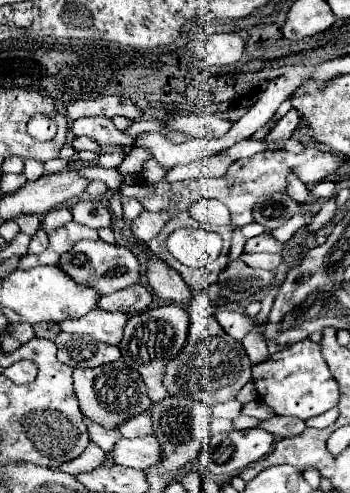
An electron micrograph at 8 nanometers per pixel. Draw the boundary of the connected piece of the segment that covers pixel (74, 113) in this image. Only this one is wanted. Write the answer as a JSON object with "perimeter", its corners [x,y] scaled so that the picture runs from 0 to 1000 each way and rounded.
{"perimeter":[[[286,195],[274,203],[223,203],[223,207],[200,211],[189,219],[189,227],[206,243],[240,239],[240,235],[303,235],[303,239],[354,235],[383,247],[383,243],[406,239],[406,223],[389,219],[383,207],[371,207],[366,199],[349,199],[349,195]]]}

